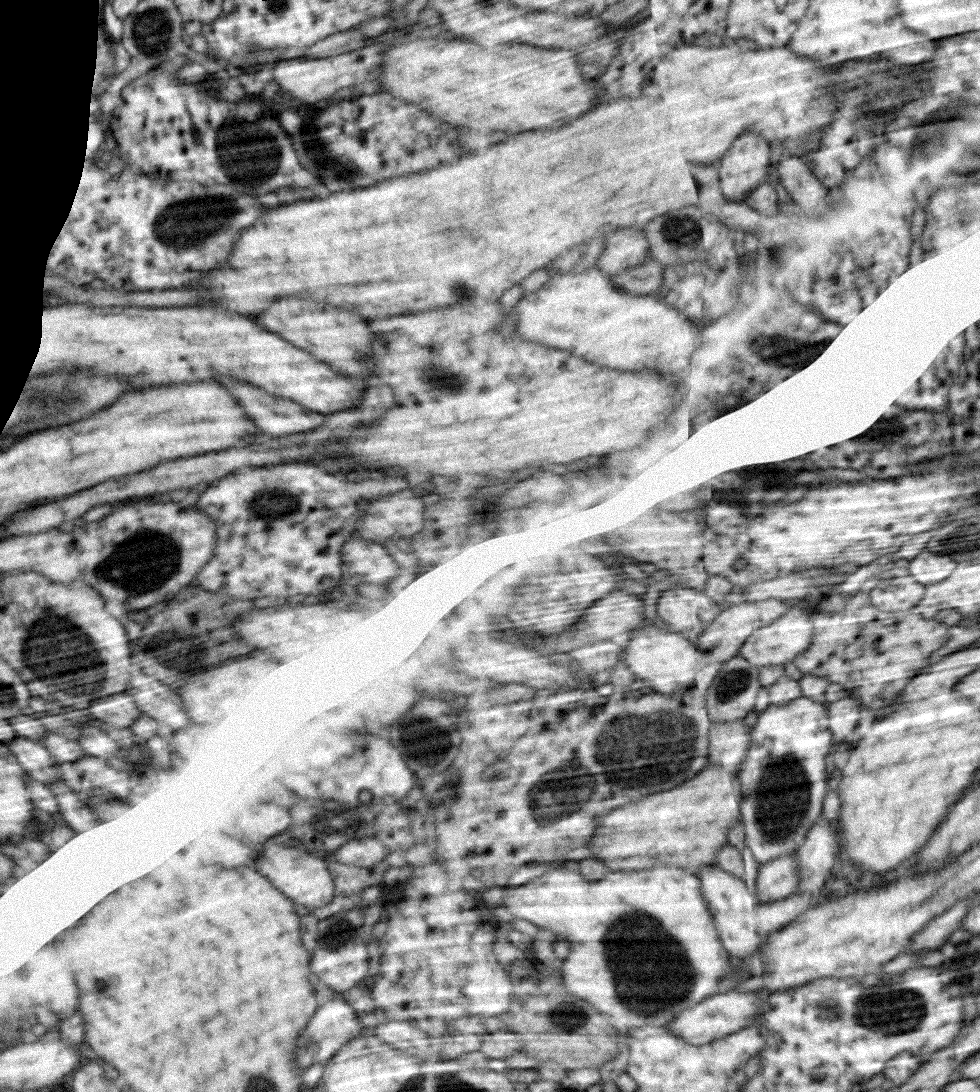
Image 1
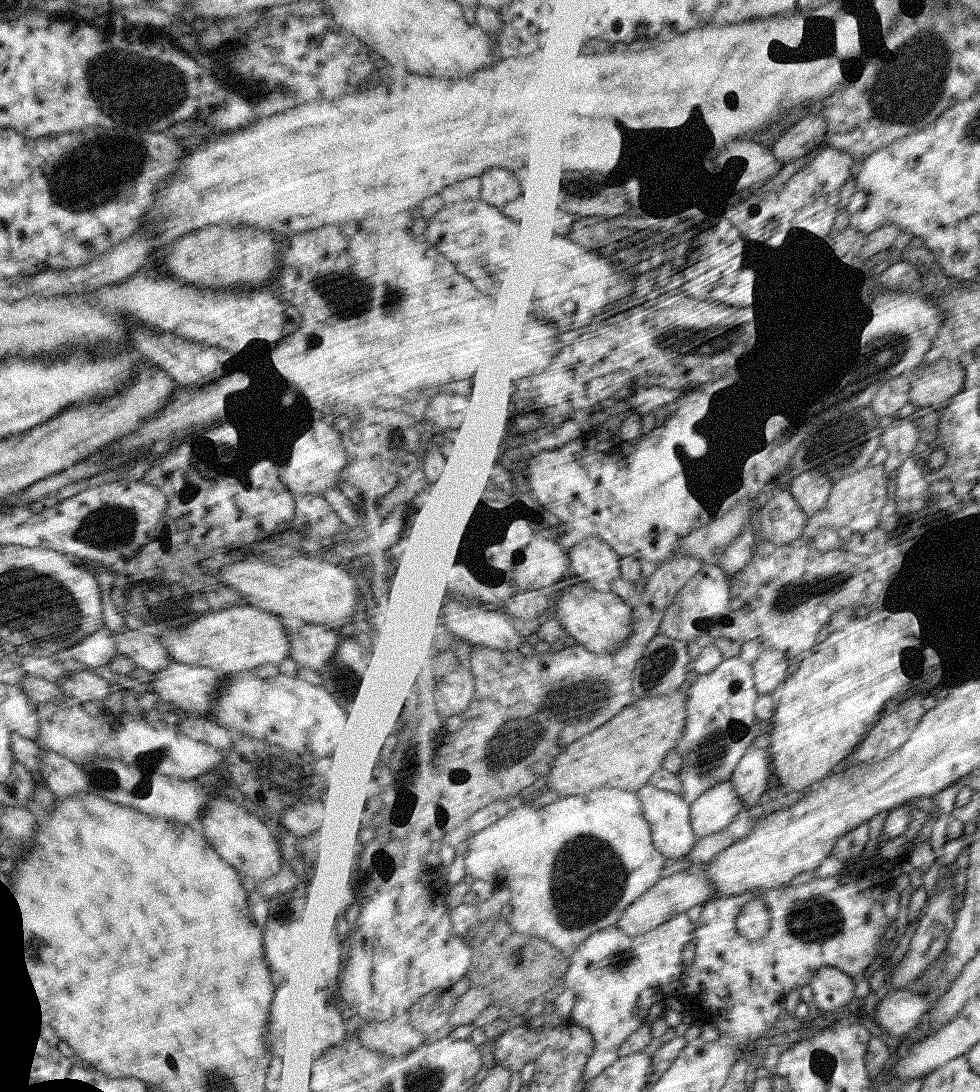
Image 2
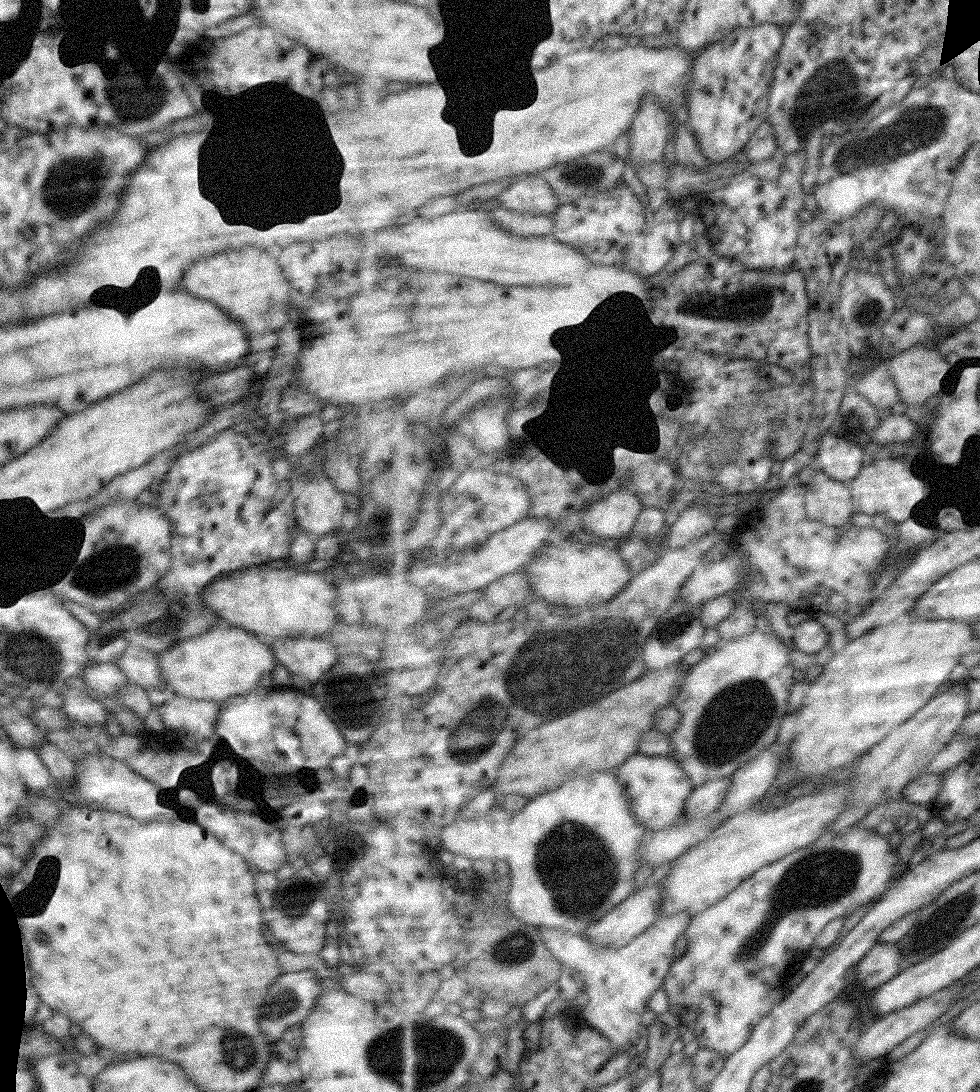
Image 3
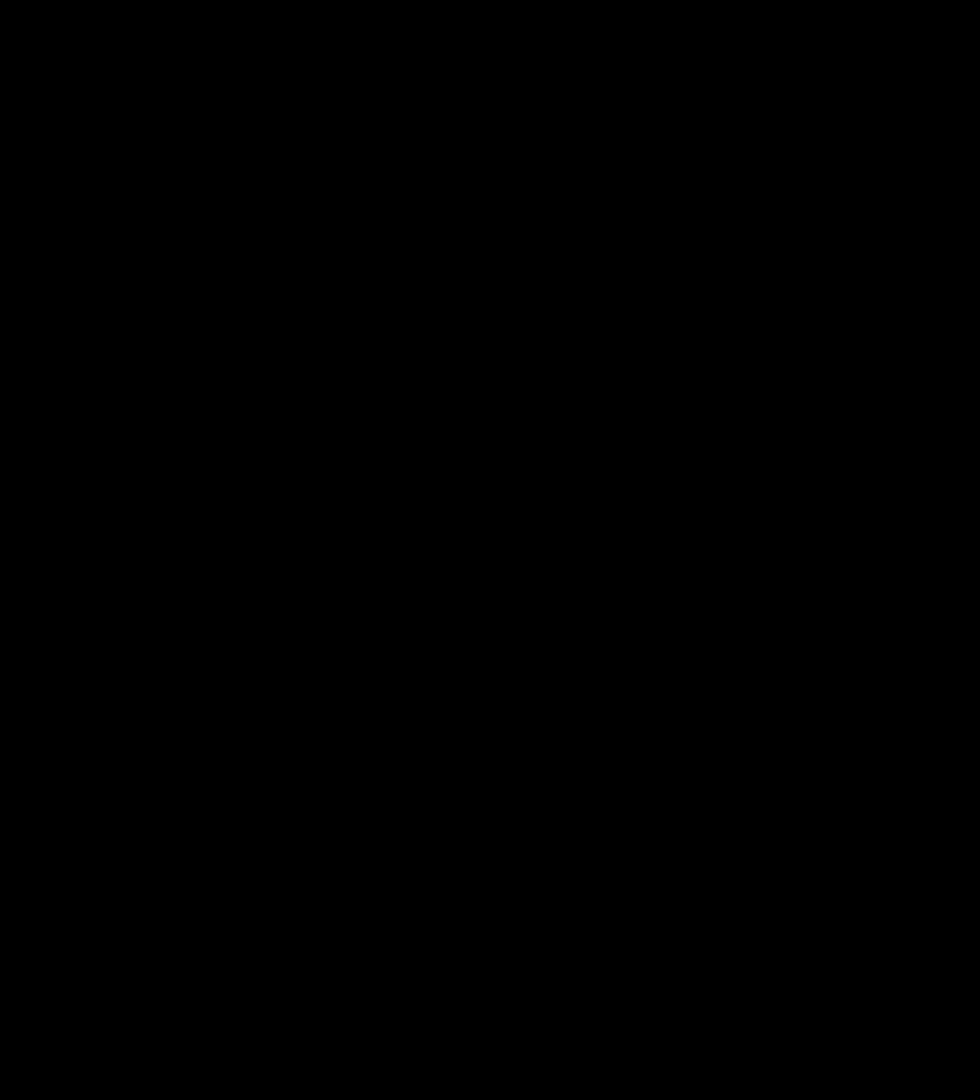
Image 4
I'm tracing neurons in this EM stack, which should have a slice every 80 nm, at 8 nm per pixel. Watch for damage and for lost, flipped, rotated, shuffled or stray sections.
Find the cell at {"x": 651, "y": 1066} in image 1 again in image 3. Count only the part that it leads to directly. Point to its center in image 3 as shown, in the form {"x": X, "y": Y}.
{"x": 619, "y": 986}

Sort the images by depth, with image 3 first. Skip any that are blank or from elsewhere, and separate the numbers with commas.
3, 1, 2

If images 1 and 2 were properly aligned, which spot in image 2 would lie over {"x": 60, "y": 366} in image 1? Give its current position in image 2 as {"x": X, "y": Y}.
{"x": 0, "y": 371}

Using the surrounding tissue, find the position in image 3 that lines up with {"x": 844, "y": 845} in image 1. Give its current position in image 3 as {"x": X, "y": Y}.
{"x": 806, "y": 744}

